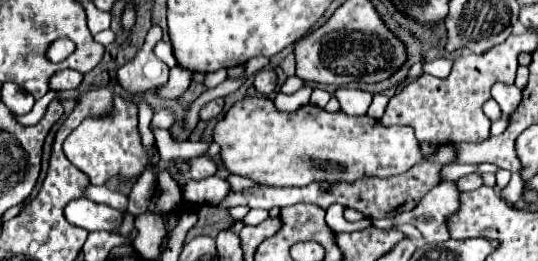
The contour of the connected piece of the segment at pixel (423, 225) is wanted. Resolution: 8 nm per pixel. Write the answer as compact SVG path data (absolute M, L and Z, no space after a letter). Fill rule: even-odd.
M443 182L441 186L429 190L429 194L425 194L425 198L413 210L395 217L371 219L371 221L373 226L379 229L413 224L423 234L425 242L435 244L449 240L445 218L457 208L459 208L459 192L455 188L455 182Z

